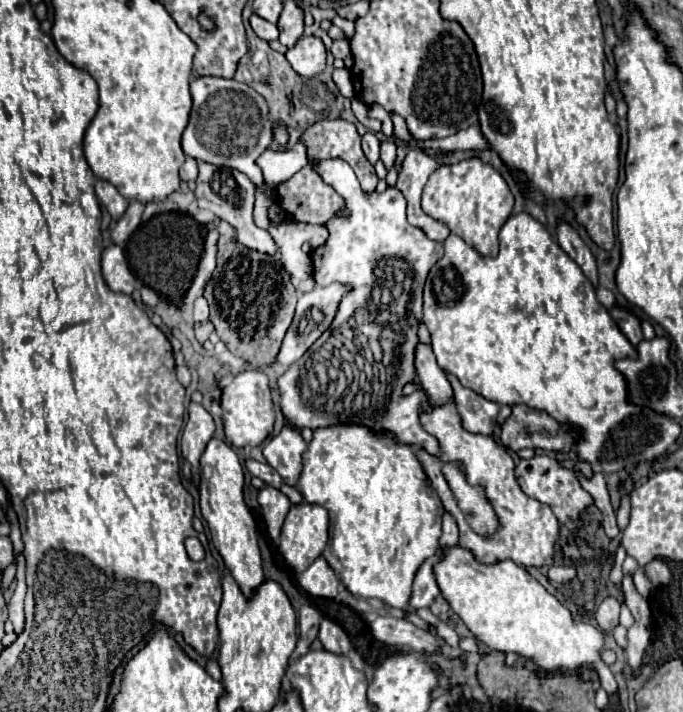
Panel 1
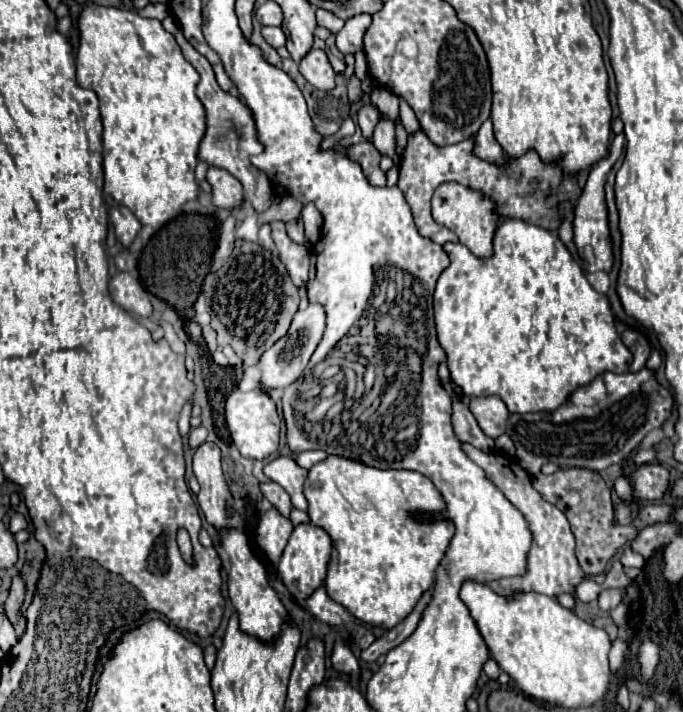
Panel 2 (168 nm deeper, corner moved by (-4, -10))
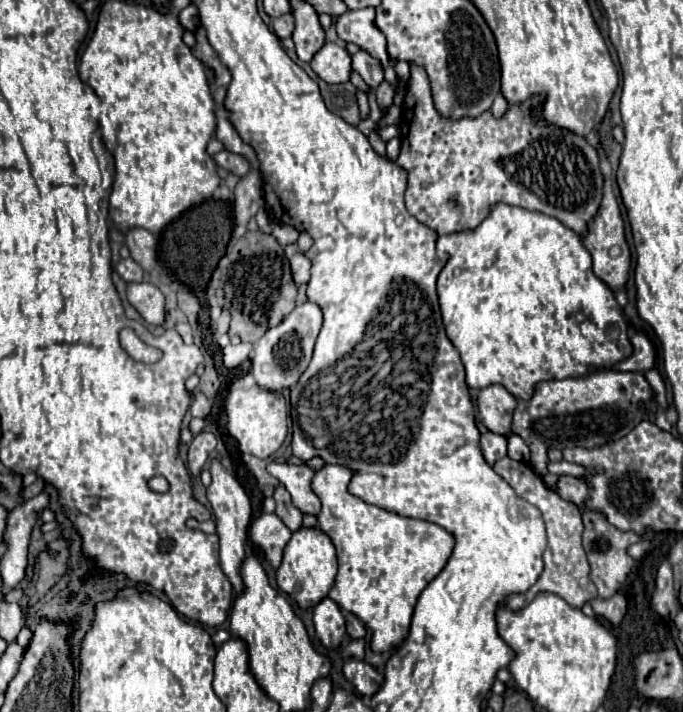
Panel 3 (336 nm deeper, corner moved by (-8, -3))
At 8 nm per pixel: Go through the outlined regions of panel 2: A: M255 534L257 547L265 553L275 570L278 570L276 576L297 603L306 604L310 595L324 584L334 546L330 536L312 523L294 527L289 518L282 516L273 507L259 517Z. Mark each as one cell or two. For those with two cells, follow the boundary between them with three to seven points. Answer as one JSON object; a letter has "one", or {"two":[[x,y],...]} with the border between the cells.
{"A":{"two":[[295,527],[291,531],[275,567]]}}

